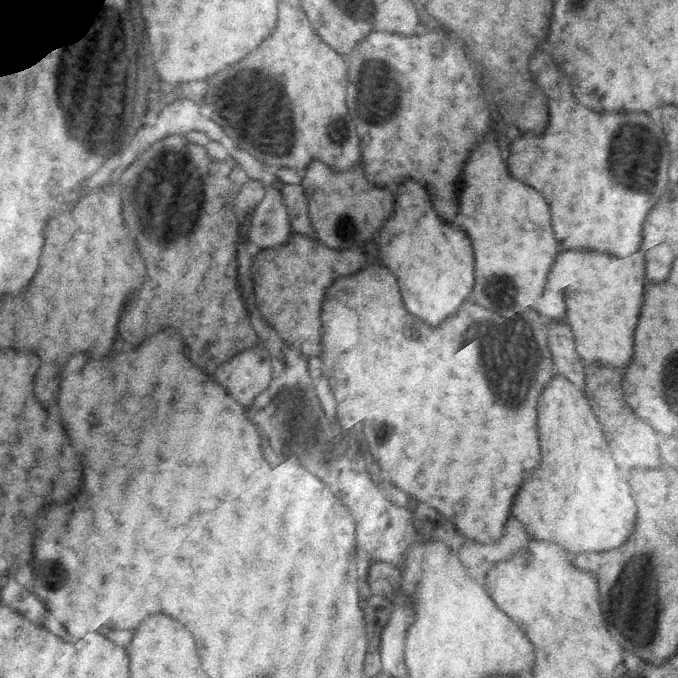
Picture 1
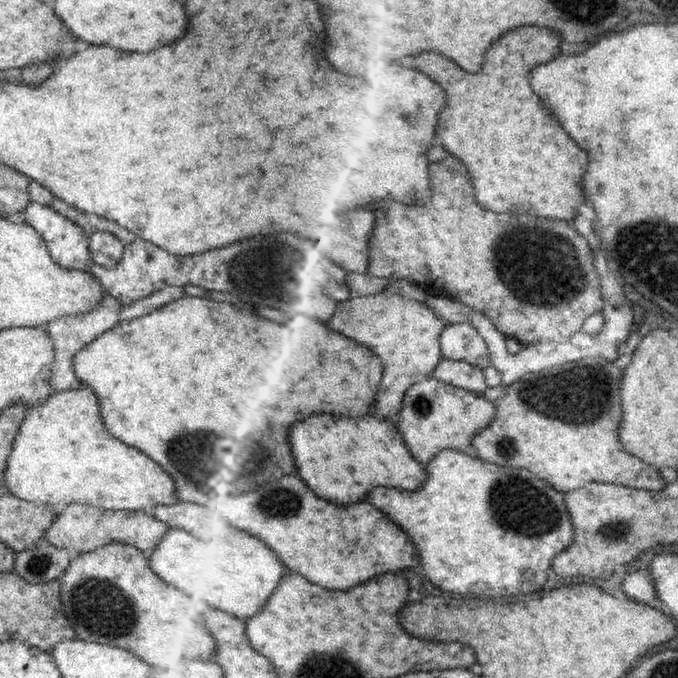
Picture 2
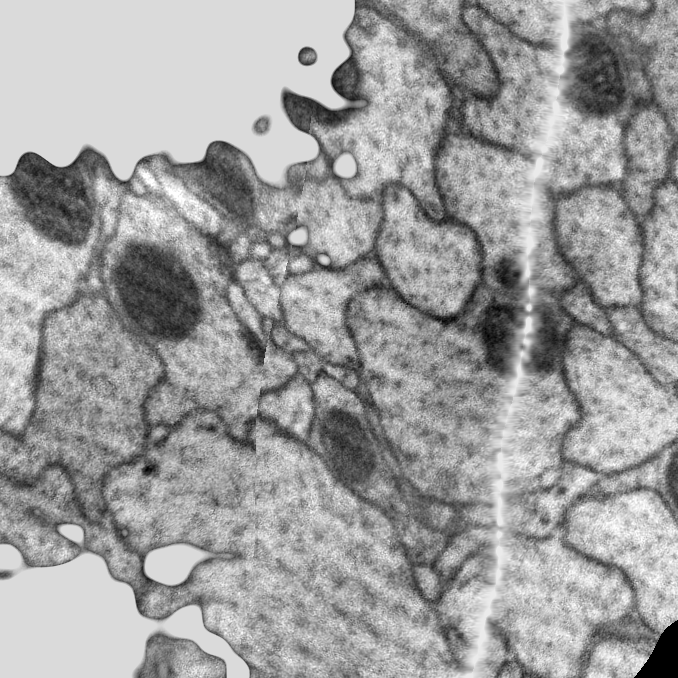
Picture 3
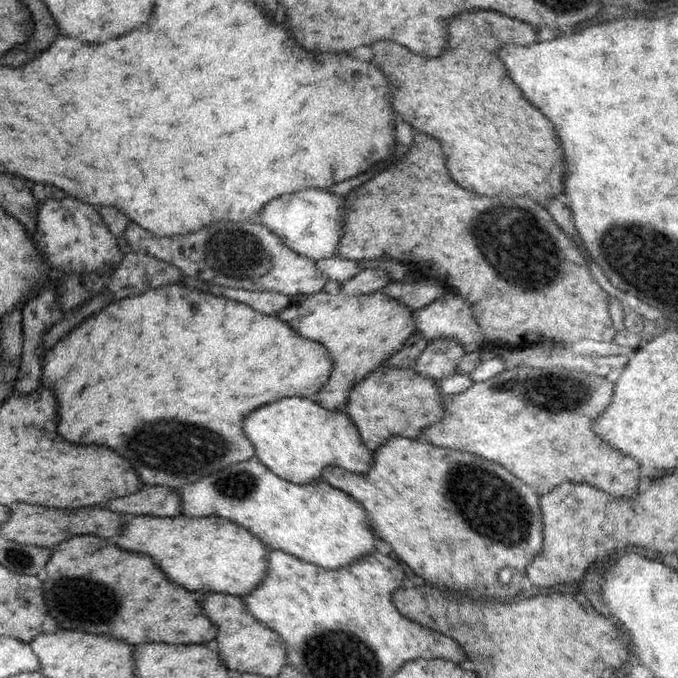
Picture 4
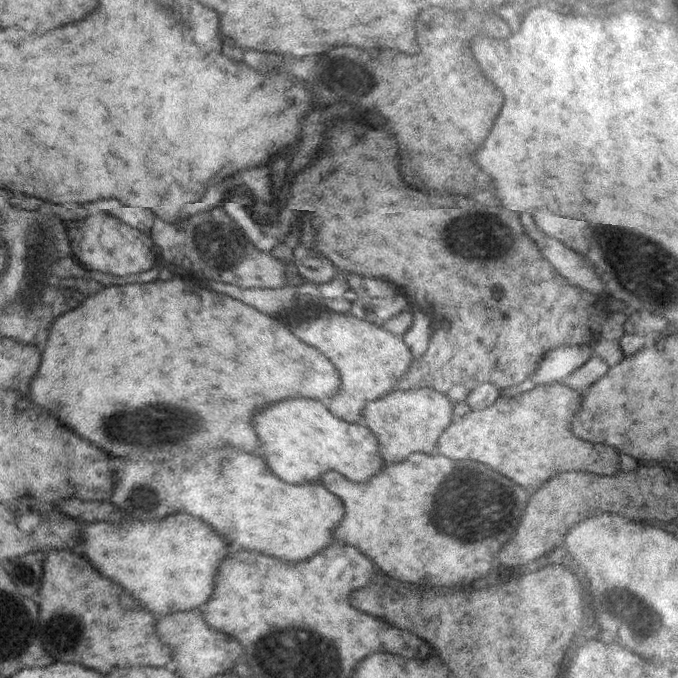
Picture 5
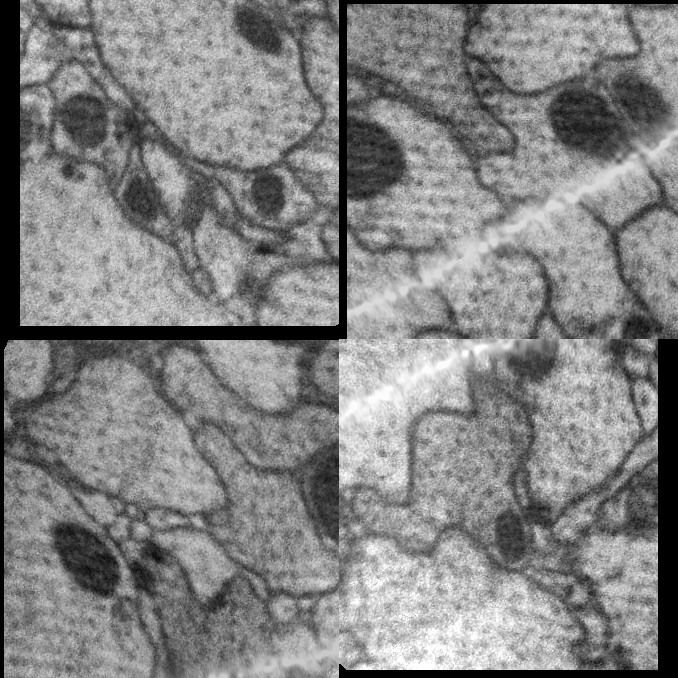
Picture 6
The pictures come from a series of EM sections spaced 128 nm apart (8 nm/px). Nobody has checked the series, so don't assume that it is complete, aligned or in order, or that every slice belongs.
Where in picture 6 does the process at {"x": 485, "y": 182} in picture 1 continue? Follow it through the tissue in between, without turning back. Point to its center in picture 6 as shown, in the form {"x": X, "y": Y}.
{"x": 574, "y": 246}

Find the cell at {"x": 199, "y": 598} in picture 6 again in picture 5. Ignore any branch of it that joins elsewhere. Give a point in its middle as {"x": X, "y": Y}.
{"x": 555, "y": 366}

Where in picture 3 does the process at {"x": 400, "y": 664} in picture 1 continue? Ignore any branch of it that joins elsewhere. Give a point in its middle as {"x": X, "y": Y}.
{"x": 471, "y": 602}

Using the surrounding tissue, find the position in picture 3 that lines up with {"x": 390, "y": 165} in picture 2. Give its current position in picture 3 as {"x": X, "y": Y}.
{"x": 194, "y": 440}

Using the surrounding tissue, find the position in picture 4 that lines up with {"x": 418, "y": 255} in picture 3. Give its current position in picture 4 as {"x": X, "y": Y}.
{"x": 327, "y": 440}

